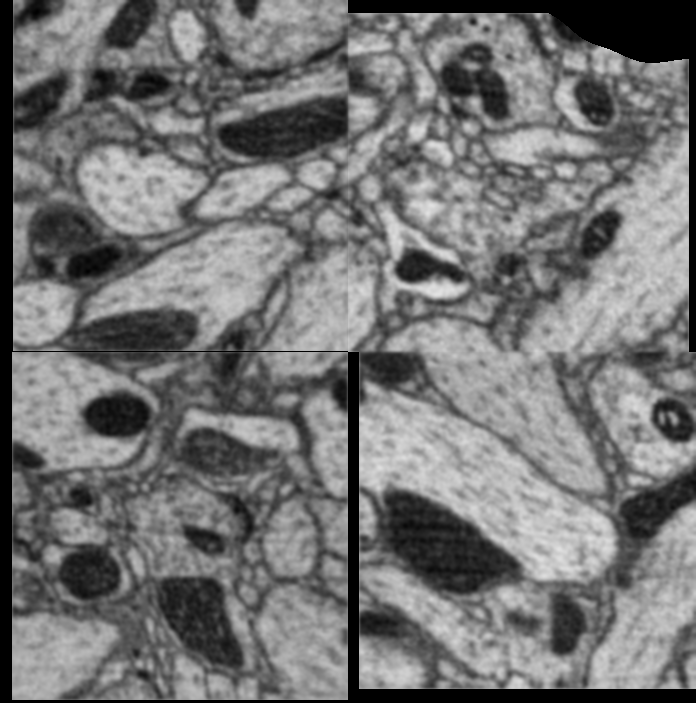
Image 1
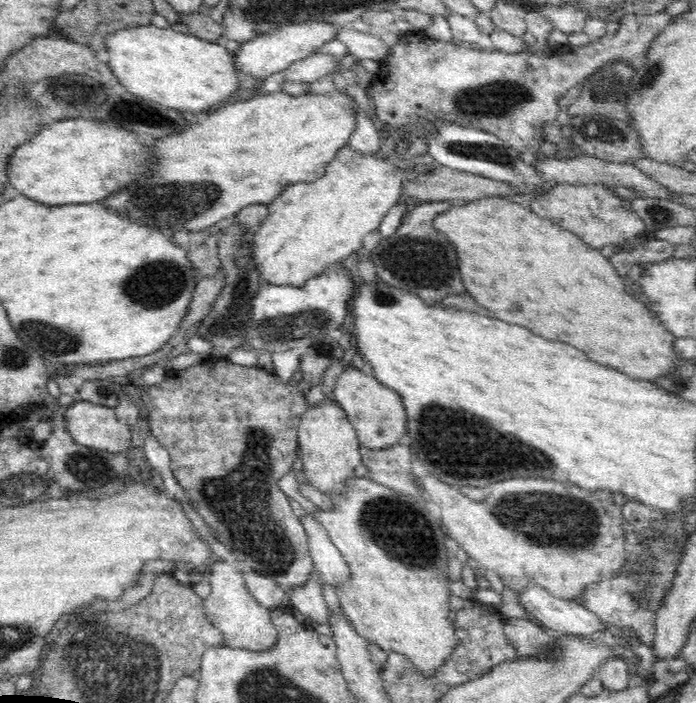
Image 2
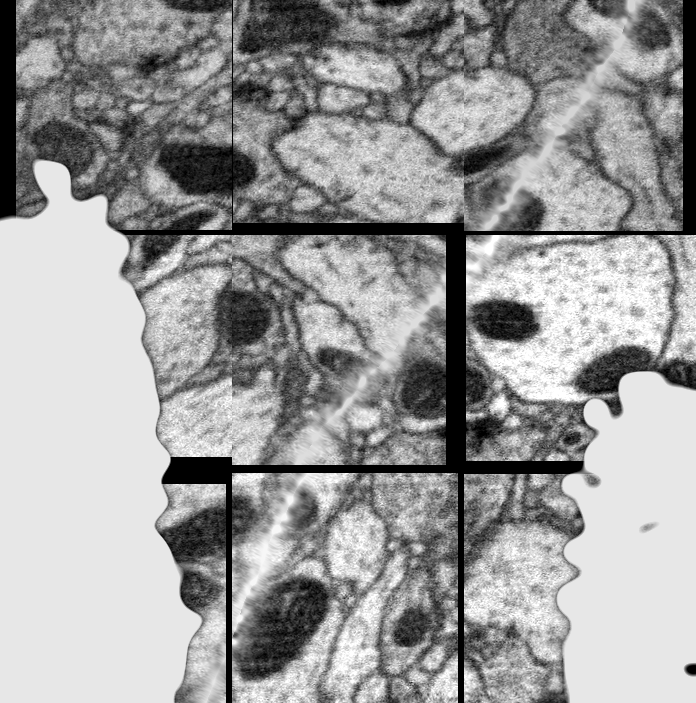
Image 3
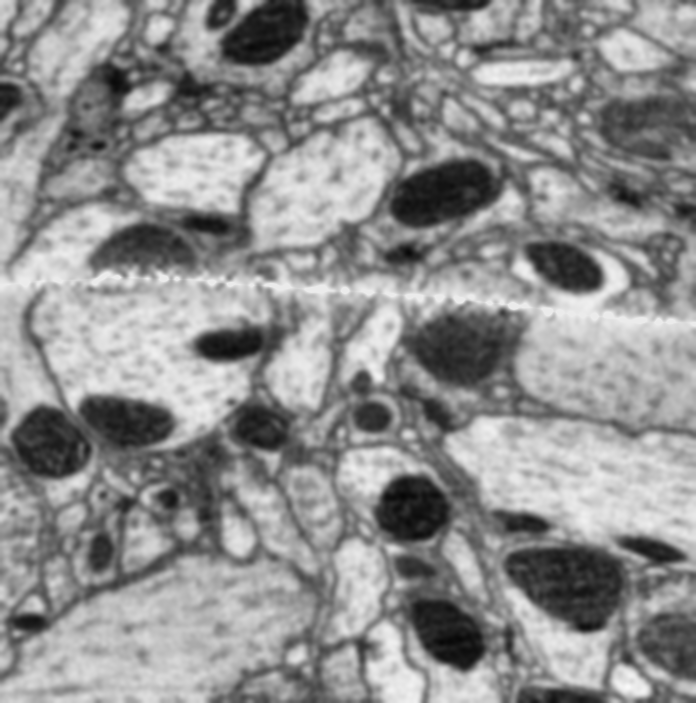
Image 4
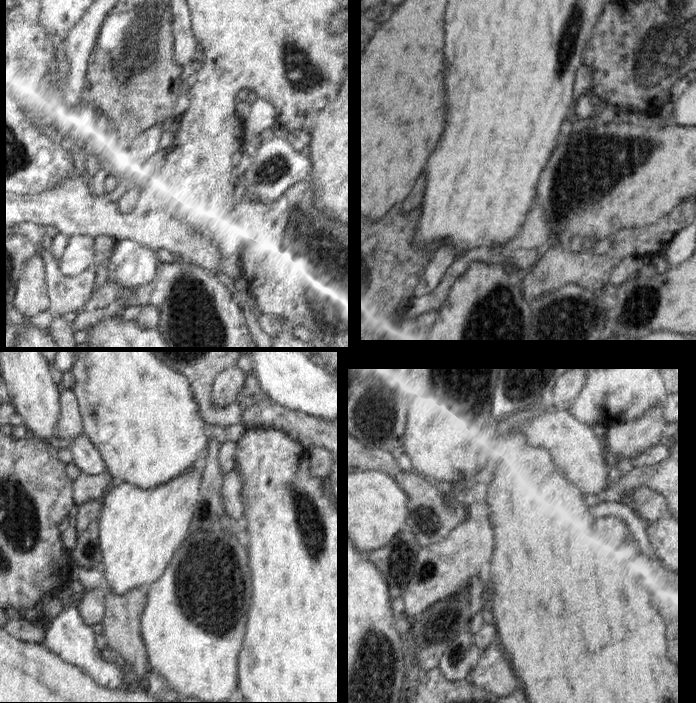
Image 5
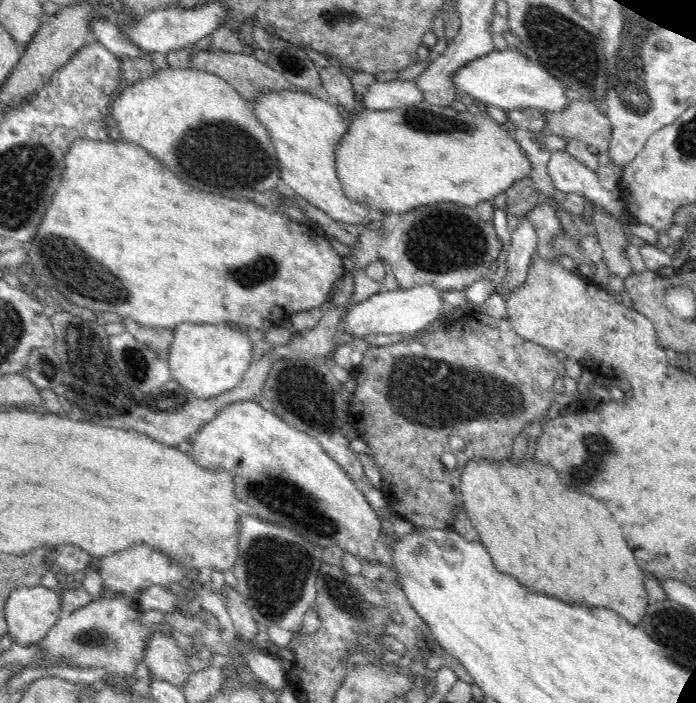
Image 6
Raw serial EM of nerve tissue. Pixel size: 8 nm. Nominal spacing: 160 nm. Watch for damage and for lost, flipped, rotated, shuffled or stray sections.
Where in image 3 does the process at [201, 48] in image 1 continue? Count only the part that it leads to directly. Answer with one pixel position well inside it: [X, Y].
[467, 0]

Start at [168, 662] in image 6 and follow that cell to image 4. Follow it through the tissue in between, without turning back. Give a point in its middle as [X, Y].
[340, 669]

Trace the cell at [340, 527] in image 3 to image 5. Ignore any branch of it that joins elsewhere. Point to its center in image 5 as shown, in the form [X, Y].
[577, 452]

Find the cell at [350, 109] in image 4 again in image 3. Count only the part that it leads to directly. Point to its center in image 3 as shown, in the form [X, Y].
[335, 100]

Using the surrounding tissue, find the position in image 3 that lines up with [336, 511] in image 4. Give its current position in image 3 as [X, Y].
[380, 493]

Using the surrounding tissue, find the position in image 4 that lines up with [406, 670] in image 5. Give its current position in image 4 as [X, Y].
[156, 443]

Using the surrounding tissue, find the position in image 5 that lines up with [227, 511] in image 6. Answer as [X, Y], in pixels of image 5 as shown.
[493, 421]

